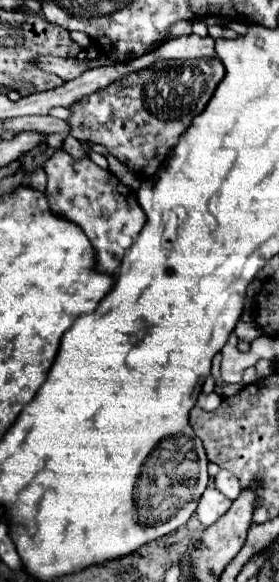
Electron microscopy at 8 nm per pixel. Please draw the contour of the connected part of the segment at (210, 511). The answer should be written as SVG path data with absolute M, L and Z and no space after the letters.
M208 488L202 498L200 498L200 504L198 504L198 520L204 524L204 526L212 526L220 516L226 514L226 510L230 508L232 500L222 496L216 488Z

